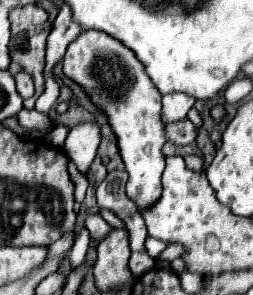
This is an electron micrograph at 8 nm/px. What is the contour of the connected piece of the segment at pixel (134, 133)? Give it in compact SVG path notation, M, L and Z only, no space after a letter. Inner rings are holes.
M83 30L69 46L63 58L63 72L77 82L91 98L91 102L105 112L113 134L117 136L119 154L125 170L129 172L127 194L139 206L139 212L155 200L161 192L161 174L165 168L163 146L167 142L167 130L163 122L161 92L145 72L145 66L137 60L123 42L107 36L101 30Z

